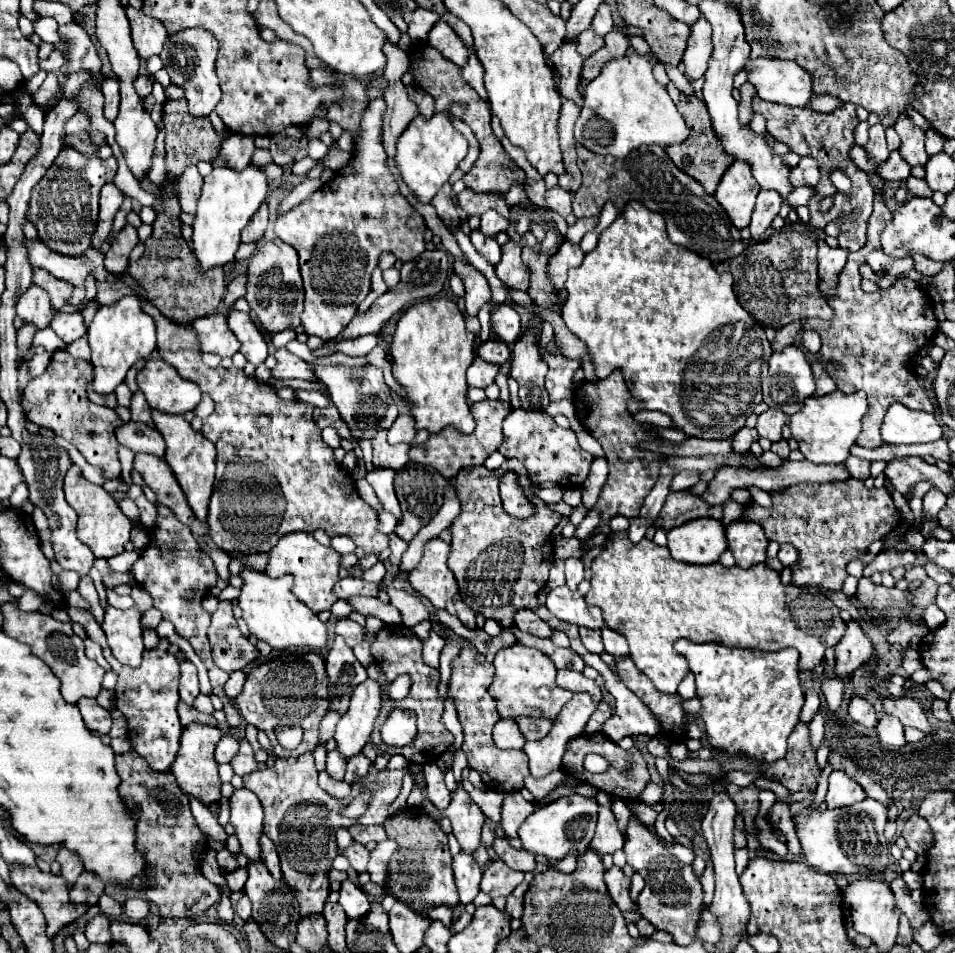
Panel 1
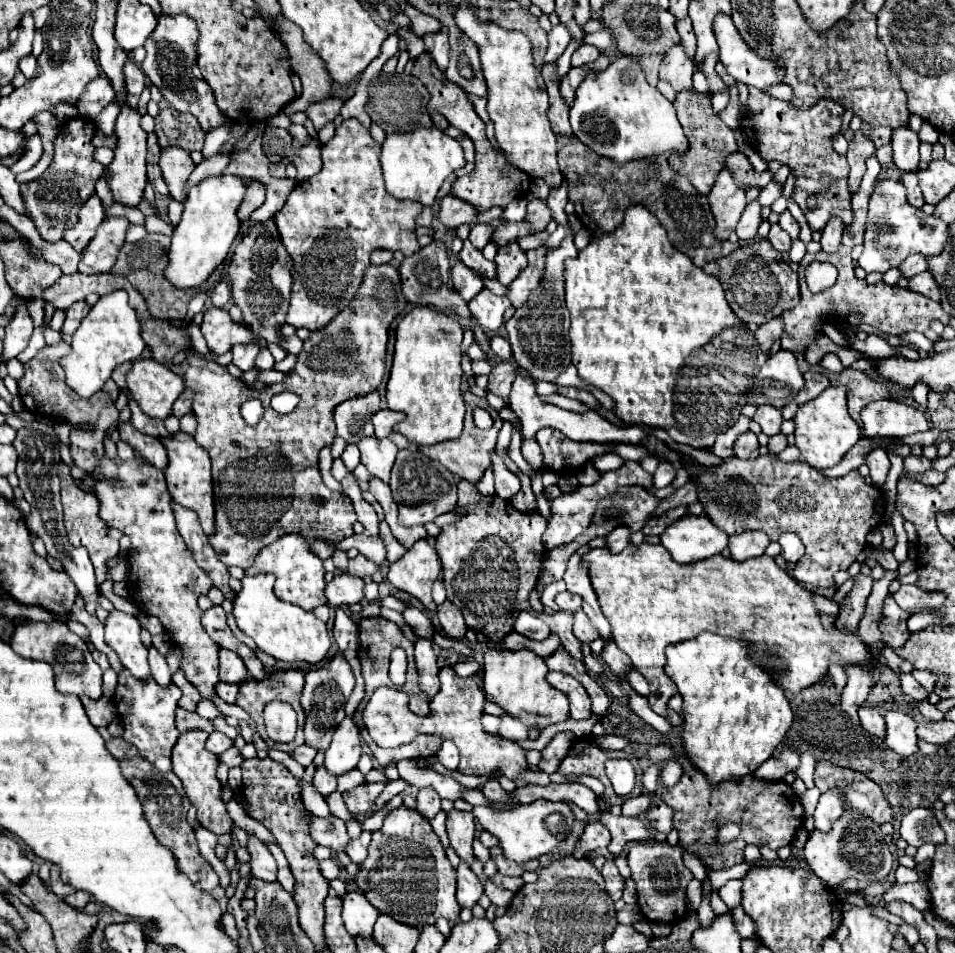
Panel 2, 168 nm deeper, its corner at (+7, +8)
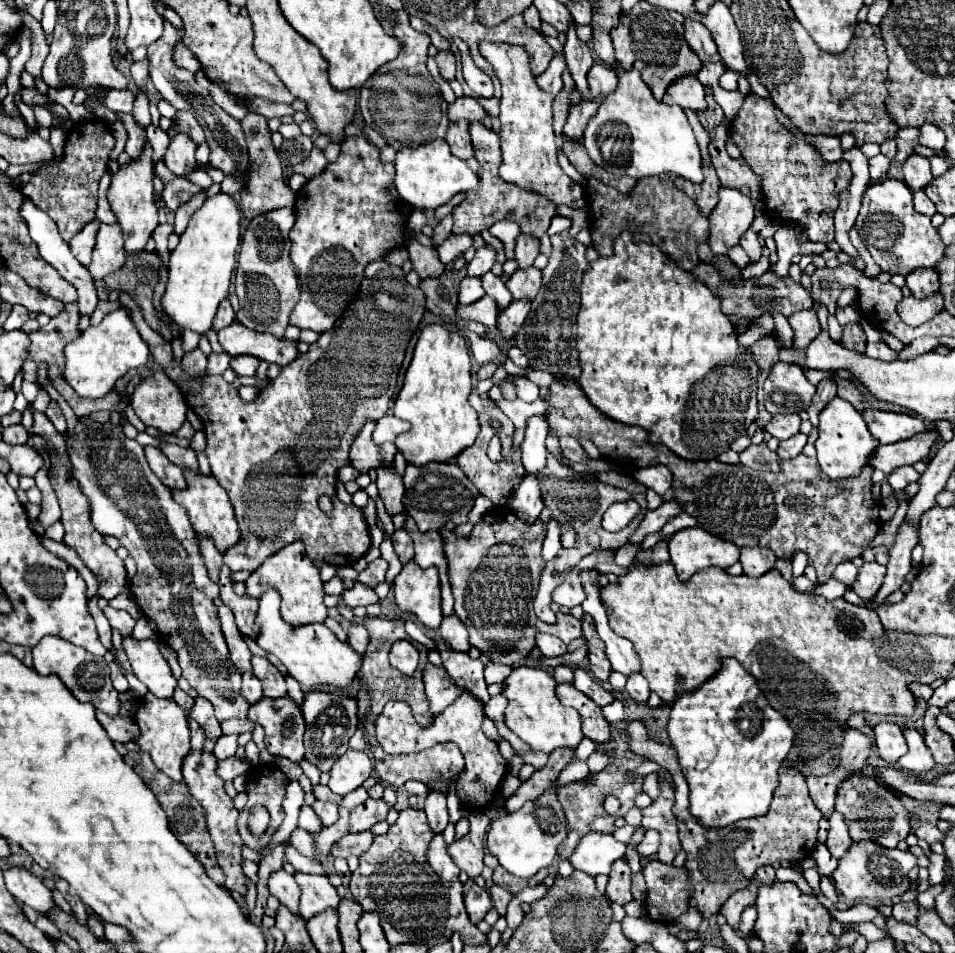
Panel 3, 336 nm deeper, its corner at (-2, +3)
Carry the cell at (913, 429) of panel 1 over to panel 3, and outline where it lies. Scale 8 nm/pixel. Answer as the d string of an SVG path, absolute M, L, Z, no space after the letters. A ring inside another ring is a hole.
M866 410L862 416L868 424L870 434L880 444L892 444L892 442L898 442L898 440L912 438L920 432L928 432L926 424L918 416L912 416L912 414Z

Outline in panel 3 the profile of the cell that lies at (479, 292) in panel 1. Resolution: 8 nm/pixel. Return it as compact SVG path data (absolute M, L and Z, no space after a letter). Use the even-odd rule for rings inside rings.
M466 276L462 282L460 282L460 290L458 290L458 298L460 298L460 304L472 304L476 302L478 298L482 298L486 292L480 284L480 278L472 278L472 276Z

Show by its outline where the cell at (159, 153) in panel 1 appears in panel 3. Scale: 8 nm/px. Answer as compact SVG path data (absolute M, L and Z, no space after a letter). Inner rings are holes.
M156 162L154 164L154 172L156 176L160 176L160 180L164 182L164 192L162 192L162 200L164 204L174 212L182 202L190 200L190 196L198 194L198 186L192 184L186 178L178 178L176 174L170 174L170 170L164 166L164 162Z

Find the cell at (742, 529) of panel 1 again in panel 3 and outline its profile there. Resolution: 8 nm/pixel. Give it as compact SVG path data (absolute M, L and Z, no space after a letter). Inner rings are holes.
M742 548L740 550L740 564L744 568L746 576L758 578L760 574L766 574L768 570L774 568L776 556L770 548Z

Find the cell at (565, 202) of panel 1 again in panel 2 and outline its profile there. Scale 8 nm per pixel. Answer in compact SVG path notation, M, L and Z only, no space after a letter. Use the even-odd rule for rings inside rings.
M531 201L529 207L527 207L527 215L525 215L525 221L531 223L531 235L535 233L541 233L545 229L545 225L551 221L551 209L547 207L545 201Z

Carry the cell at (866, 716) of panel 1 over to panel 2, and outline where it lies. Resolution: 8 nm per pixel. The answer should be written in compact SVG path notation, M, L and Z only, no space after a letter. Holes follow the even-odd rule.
M861 707L859 709L859 717L861 717L861 727L869 735L879 737L879 739L885 737L885 719L883 719L883 715L877 709L873 709L873 707Z

